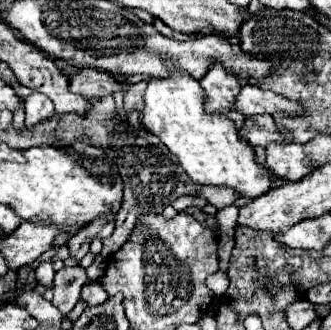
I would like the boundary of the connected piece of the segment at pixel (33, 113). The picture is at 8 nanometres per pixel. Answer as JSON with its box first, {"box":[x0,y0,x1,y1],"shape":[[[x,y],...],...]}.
{"box":[24,91,54,127],"shape":[[[32,91],[26,101],[24,101],[24,107],[26,107],[26,125],[32,127],[34,123],[50,117],[54,113],[54,105],[52,101],[42,95],[40,91]]]}

